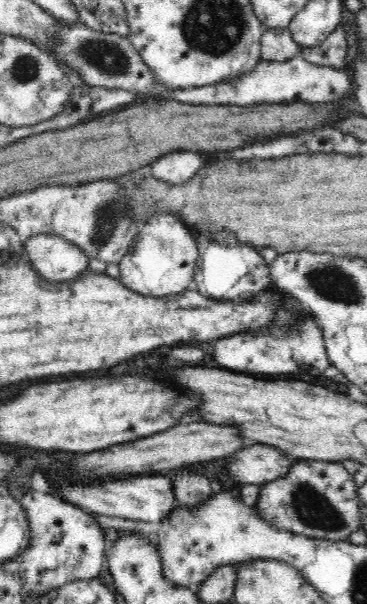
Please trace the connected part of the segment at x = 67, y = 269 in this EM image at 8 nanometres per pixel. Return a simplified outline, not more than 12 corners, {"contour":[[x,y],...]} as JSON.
{"contour":[[53,233],[24,240],[22,256],[52,284],[89,269],[87,253]]}

